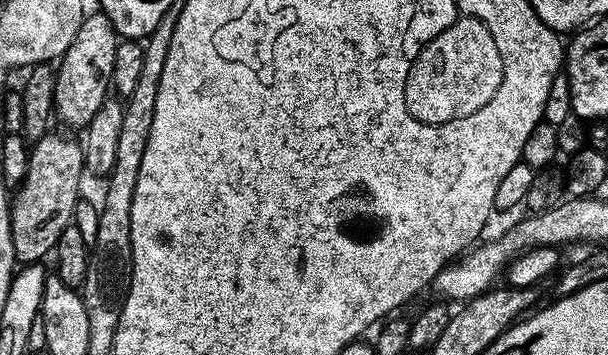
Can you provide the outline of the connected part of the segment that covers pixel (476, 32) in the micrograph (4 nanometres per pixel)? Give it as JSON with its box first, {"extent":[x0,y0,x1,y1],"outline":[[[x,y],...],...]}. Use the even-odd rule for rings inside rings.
{"extent":[405,16,504,125],"outline":[[[460,16],[452,21],[441,35],[435,36],[415,57],[409,75],[406,76],[405,107],[413,119],[421,123],[440,125],[452,122],[453,119],[475,114],[485,103],[489,103],[501,85],[502,79],[504,79],[504,61],[501,59],[500,51],[497,50],[492,32],[483,21],[475,17]]]}

